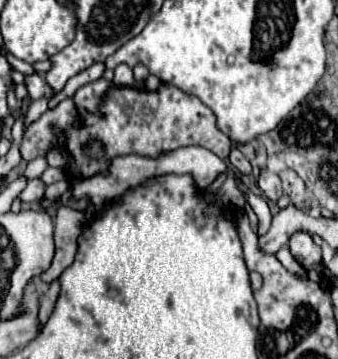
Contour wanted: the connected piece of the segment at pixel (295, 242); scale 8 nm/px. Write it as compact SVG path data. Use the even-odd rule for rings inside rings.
M295 232L289 240L289 248L291 248L291 254L295 256L295 260L305 266L307 270L313 270L313 268L321 268L321 248L311 240L311 236L307 232Z

